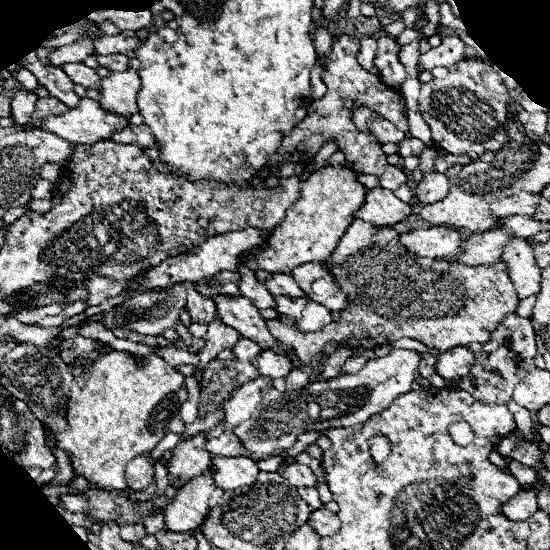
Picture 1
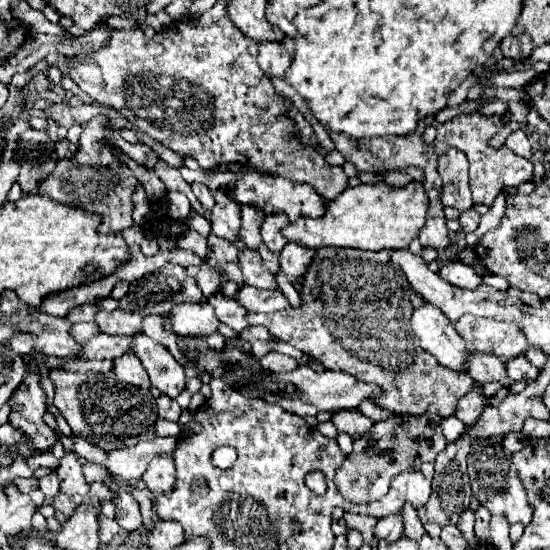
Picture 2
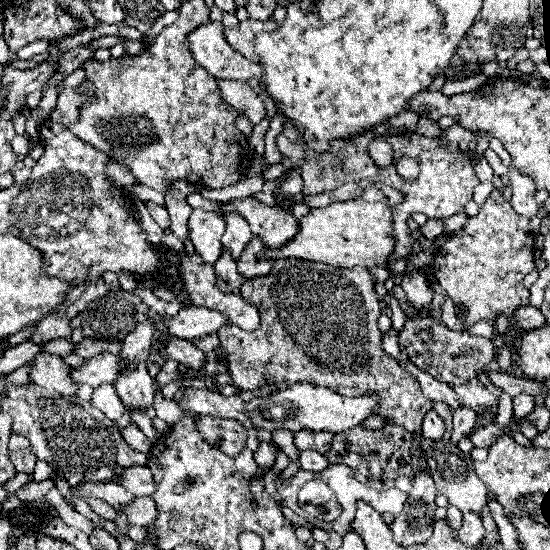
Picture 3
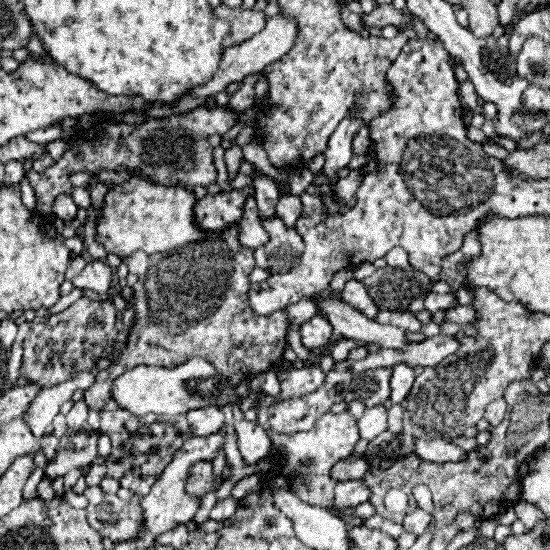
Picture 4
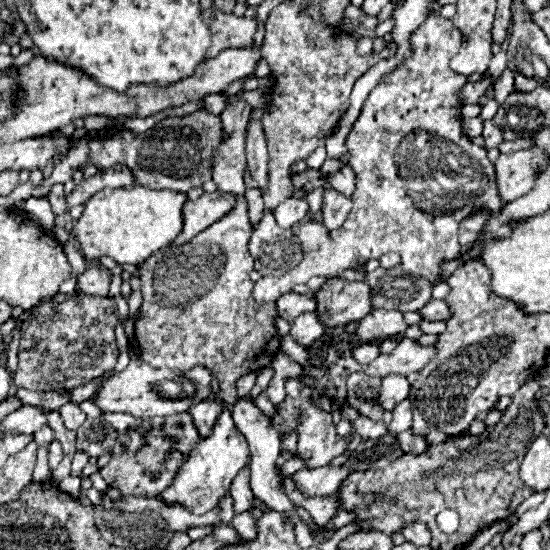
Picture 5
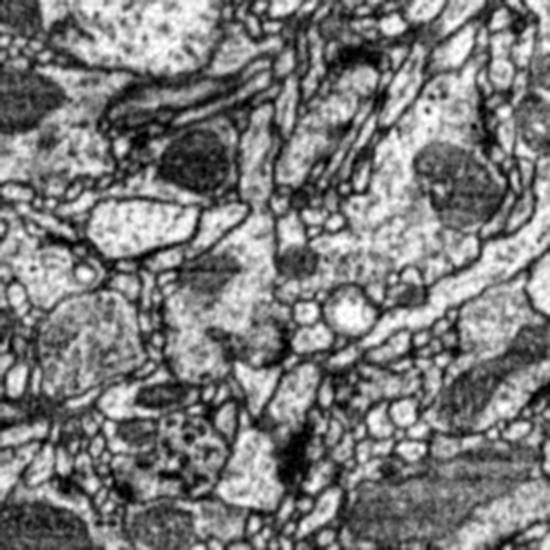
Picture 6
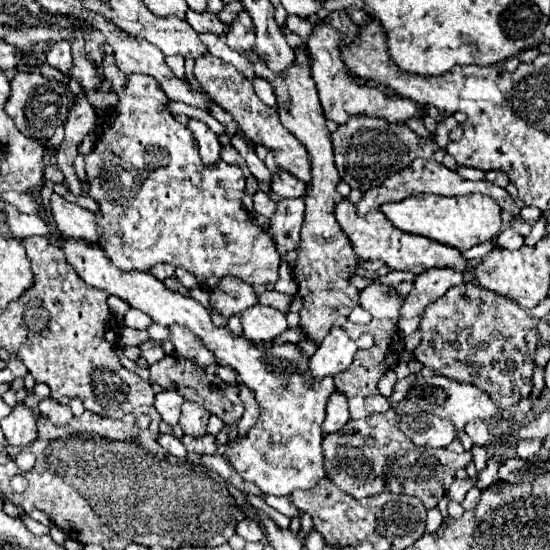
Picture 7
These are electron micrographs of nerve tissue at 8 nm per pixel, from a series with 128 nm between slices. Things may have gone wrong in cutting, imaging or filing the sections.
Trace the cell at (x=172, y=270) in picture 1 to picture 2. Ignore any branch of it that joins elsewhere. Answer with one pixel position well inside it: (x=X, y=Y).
(x=272, y=194)

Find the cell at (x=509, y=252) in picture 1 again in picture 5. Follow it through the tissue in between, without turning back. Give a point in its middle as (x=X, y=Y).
(x=72, y=416)

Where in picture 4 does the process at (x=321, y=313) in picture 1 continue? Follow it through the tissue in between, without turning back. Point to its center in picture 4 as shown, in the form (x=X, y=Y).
(x=351, y=324)

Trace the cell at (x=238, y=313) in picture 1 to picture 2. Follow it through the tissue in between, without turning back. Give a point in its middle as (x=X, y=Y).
(x=226, y=218)

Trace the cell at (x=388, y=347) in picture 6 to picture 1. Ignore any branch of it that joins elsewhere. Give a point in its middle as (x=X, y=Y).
(x=191, y=458)

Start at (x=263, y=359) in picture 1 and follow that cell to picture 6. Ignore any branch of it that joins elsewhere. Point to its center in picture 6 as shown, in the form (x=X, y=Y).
(x=303, y=314)

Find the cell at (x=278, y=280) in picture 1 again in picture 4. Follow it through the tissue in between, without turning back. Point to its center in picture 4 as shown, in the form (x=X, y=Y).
(x=265, y=190)

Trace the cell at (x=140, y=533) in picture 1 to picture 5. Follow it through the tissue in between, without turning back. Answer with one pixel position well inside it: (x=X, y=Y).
(x=436, y=310)

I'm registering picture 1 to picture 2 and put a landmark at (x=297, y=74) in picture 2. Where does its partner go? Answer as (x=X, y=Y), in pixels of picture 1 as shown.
(x=182, y=137)

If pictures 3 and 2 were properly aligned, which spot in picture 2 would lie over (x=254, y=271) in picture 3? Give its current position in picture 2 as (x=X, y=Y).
(x=296, y=250)

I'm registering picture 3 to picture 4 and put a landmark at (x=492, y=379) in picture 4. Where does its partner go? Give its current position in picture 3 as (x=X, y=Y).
(x=21, y=409)

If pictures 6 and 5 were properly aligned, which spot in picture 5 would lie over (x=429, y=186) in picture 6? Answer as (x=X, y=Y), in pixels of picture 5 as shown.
(x=404, y=174)

